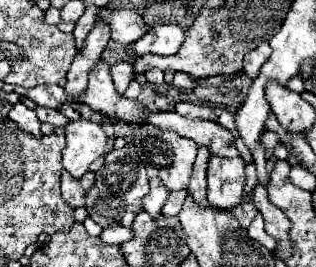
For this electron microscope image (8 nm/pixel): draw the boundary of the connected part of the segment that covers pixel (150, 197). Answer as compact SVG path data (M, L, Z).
M150 179L150 193L142 199L144 211L148 211L152 217L160 217L166 199L168 199L168 191L166 191L166 187L162 185L162 181Z

